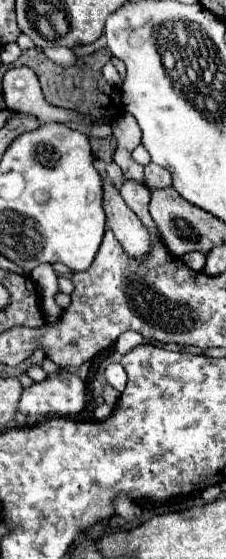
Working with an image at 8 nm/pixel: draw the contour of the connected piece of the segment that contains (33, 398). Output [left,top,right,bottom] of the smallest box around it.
[18,369,86,415]

